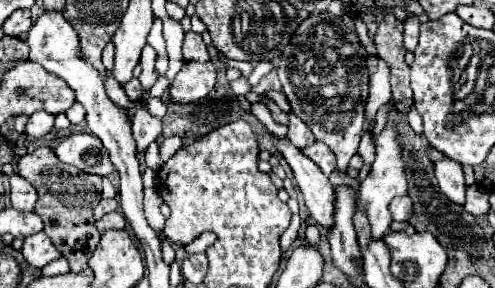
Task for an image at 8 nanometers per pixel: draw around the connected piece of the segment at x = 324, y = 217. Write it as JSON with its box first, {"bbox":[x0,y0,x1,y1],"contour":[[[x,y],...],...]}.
{"bbox":[274,139,336,231],"contour":[[[274,139],[274,143],[276,143],[276,149],[282,153],[282,157],[286,159],[286,163],[290,165],[310,215],[316,219],[320,227],[330,231],[332,215],[336,213],[334,209],[336,201],[334,201],[334,187],[330,185],[328,177],[288,139],[282,139],[282,141]]]}

